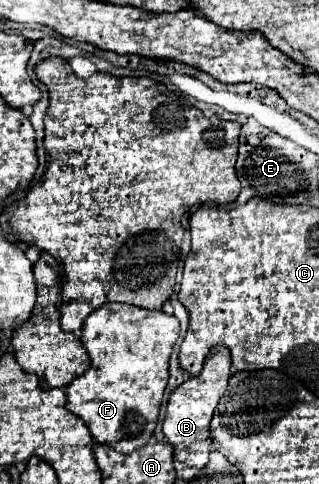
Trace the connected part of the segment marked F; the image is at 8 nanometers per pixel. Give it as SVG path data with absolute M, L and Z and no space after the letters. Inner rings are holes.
M102 305L84 321L80 341L90 355L90 369L66 387L66 407L84 419L96 443L108 445L118 453L132 453L150 441L168 383L168 359L178 333L180 325L174 315L152 313L134 305Z

